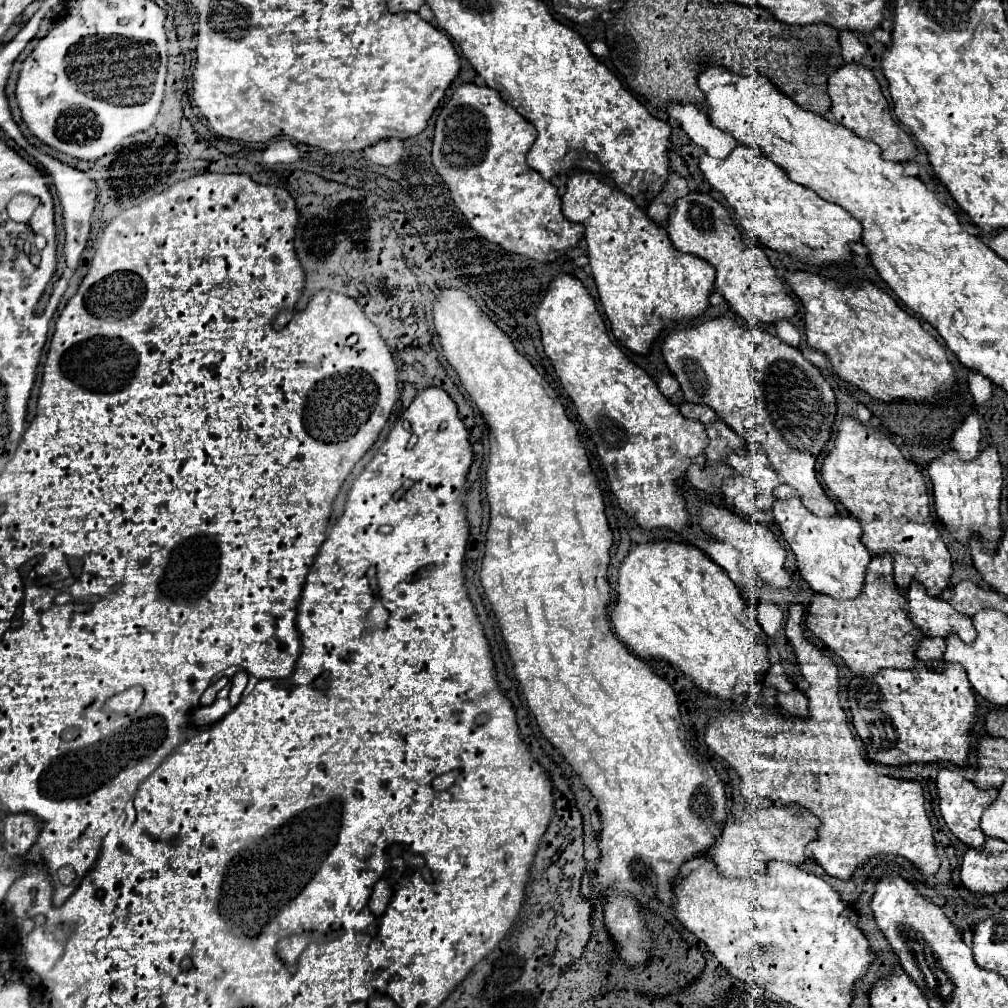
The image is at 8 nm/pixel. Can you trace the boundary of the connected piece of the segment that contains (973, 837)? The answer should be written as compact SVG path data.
M942 768L938 772L936 786L938 786L938 794L940 794L940 810L942 810L942 816L944 816L948 830L960 842L964 842L968 848L982 848L986 836L980 830L980 818L982 818L986 806L990 806L990 802L994 802L994 798L998 796L998 790L978 790L956 768Z

